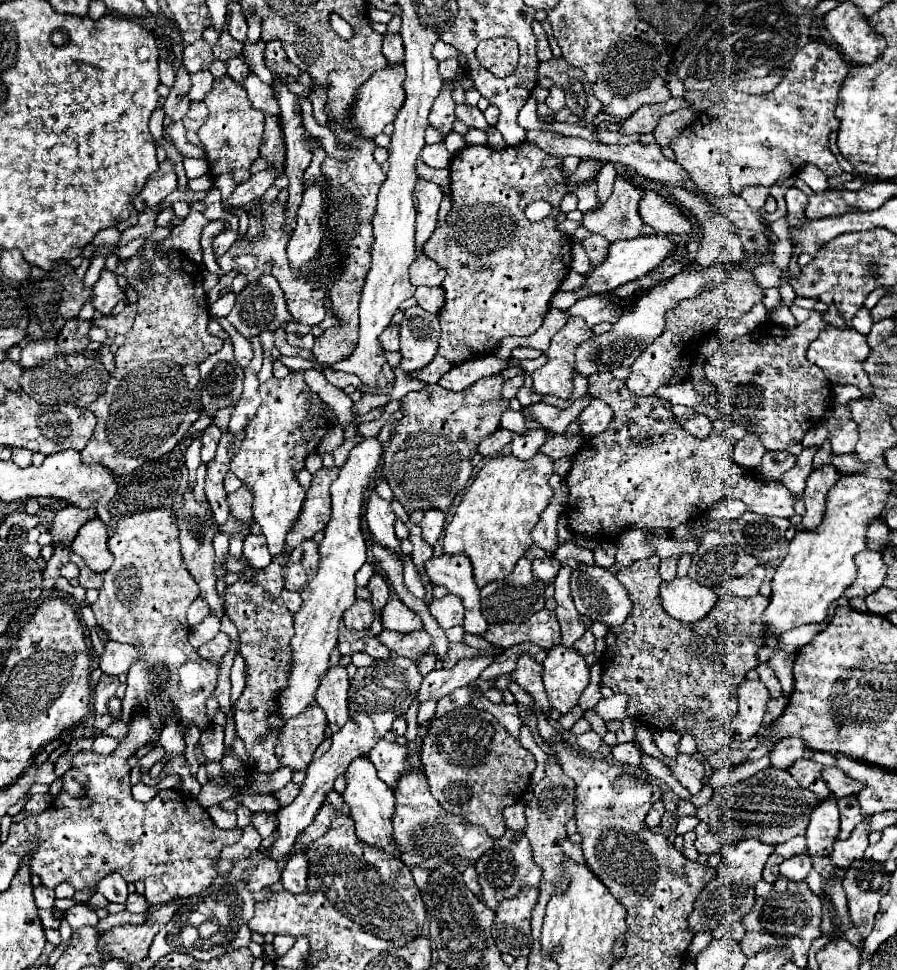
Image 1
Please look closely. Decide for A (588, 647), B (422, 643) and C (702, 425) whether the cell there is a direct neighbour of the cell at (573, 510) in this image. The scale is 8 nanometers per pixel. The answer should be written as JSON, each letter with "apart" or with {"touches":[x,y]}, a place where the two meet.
{"A":"apart","B":"apart","C":{"touches":[689,432]}}

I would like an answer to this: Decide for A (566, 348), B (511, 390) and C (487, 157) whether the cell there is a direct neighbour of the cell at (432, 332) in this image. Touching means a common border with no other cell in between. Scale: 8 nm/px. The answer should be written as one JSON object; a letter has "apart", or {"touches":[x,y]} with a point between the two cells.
{"A":"apart","B":"apart","C":{"touches":[439,334]}}

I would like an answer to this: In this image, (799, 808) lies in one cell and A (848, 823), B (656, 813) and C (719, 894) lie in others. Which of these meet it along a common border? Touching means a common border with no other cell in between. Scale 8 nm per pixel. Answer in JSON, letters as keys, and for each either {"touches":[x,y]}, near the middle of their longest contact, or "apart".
{"A":"apart","B":"apart","C":{"touches":[746,838]}}

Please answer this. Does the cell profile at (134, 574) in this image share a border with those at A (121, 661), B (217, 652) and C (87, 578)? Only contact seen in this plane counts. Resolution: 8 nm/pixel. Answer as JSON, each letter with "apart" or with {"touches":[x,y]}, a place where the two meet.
{"A":{"touches":[131,645]},"B":{"touches":[205,658]},"C":{"touches":[102,581]}}

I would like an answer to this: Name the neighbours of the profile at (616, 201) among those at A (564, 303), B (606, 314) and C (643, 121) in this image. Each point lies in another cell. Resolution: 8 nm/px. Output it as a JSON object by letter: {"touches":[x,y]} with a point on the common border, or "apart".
{"A":{"touches":[628,238]},"B":"apart","C":"apart"}

